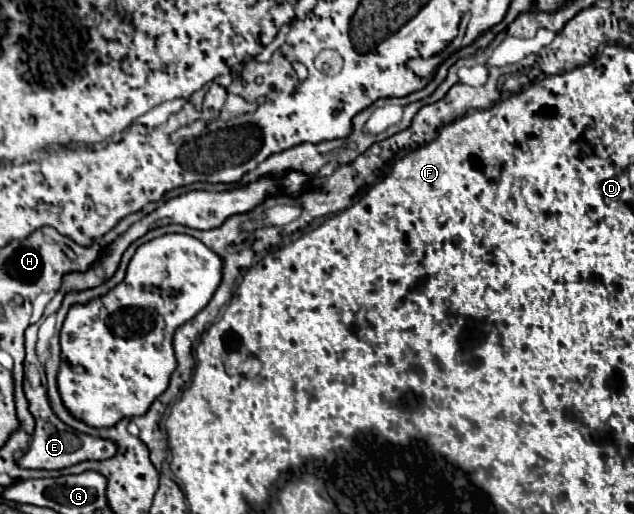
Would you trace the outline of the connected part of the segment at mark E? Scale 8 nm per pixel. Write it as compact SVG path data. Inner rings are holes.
M38 323L30 325L26 329L26 361L24 365L38 365L40 373L42 373L42 385L40 387L32 387L28 383L28 379L24 381L24 393L26 399L30 401L30 411L36 419L36 429L34 429L34 439L30 443L30 449L18 459L20 467L26 469L66 469L72 465L78 465L82 461L104 461L108 457L114 457L118 451L118 445L114 441L108 439L100 439L100 437L92 437L86 433L78 433L74 429L70 429L68 425L64 425L56 413L52 413L52 409L48 409L48 389L46 389L46 377L44 377L44 367L36 357L36 335L38 335Z

